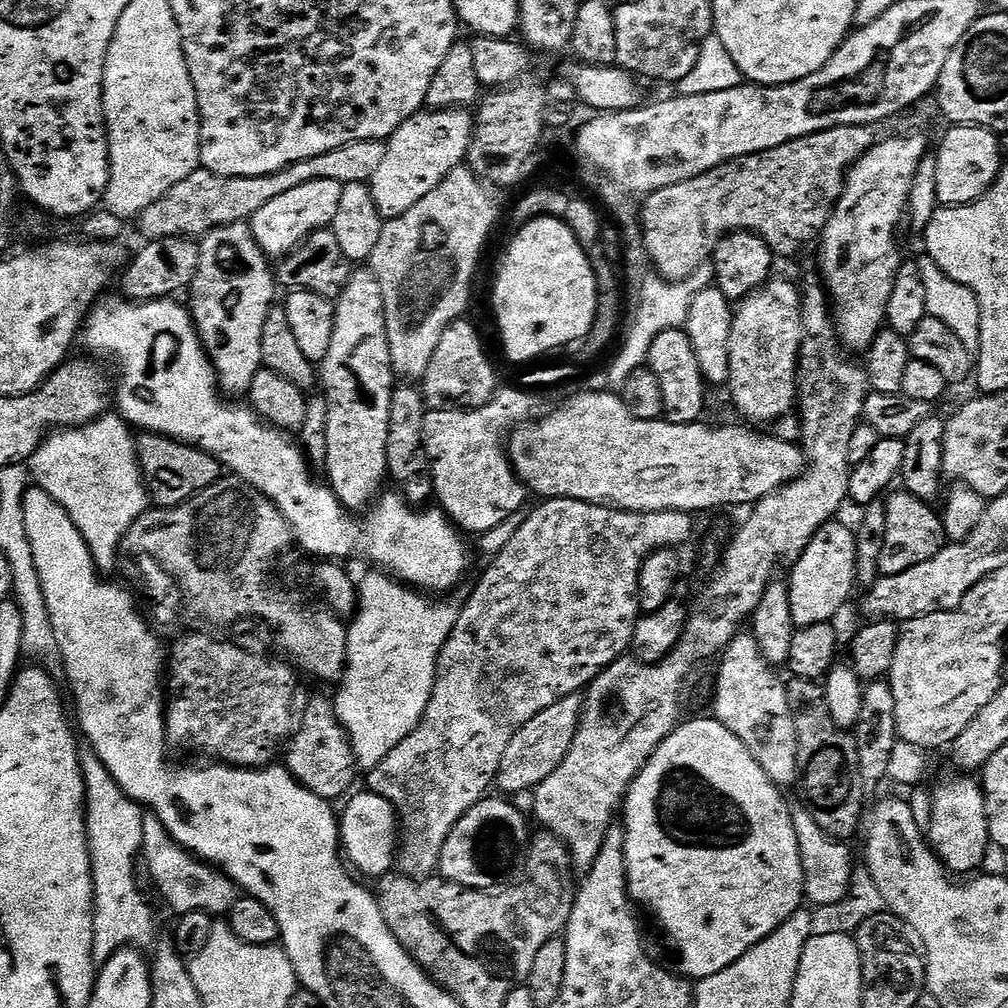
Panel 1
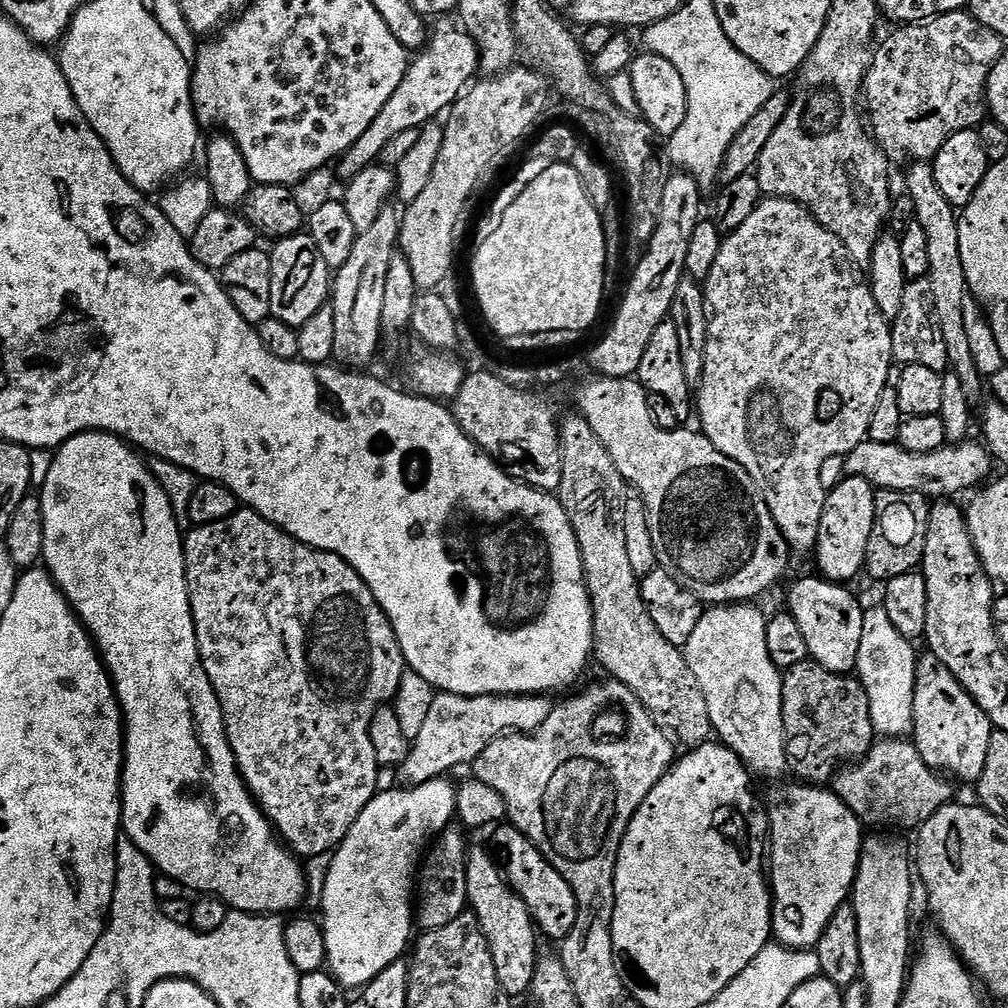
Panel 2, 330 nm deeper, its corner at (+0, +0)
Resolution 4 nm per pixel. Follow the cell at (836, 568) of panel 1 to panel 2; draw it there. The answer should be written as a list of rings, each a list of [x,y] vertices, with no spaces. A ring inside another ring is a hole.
[[[845,475],[837,488],[827,493],[822,522],[818,526],[818,538],[814,549],[819,575],[833,582],[849,582],[859,572],[865,571],[866,546],[870,546],[870,534],[874,530],[877,489],[866,478]]]

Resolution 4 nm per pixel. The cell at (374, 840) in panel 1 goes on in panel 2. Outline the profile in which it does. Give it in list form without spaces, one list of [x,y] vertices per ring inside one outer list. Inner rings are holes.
[[[439,778],[413,788],[395,786],[389,792],[377,792],[366,810],[358,814],[346,838],[331,853],[330,870],[324,879],[322,927],[328,955],[326,968],[335,976],[341,988],[367,988],[378,978],[378,974],[382,974],[382,970],[386,970],[386,966],[409,951],[414,929],[414,885],[418,880],[422,857],[430,841],[445,831],[456,815],[457,785],[448,780]]]

